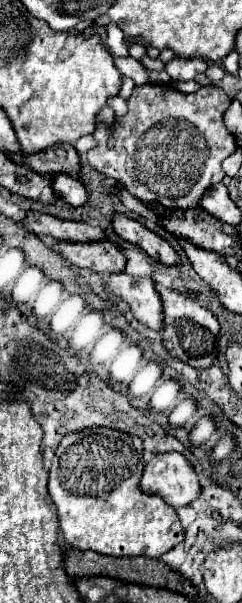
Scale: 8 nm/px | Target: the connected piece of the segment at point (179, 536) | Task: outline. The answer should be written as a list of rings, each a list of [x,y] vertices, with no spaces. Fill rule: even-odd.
[[[86,429],[84,433],[72,433],[64,437],[52,459],[48,479],[48,491],[58,509],[58,521],[64,539],[76,549],[90,549],[112,557],[160,557],[178,543],[182,543],[184,531],[174,507],[162,501],[162,497],[150,497],[138,489],[142,469],[142,443],[130,433],[120,433],[114,429]]]

